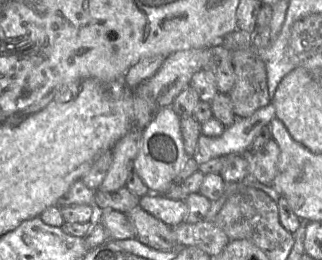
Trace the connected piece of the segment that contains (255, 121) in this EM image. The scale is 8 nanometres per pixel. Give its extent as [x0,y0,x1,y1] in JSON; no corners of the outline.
[195,102,275,164]

